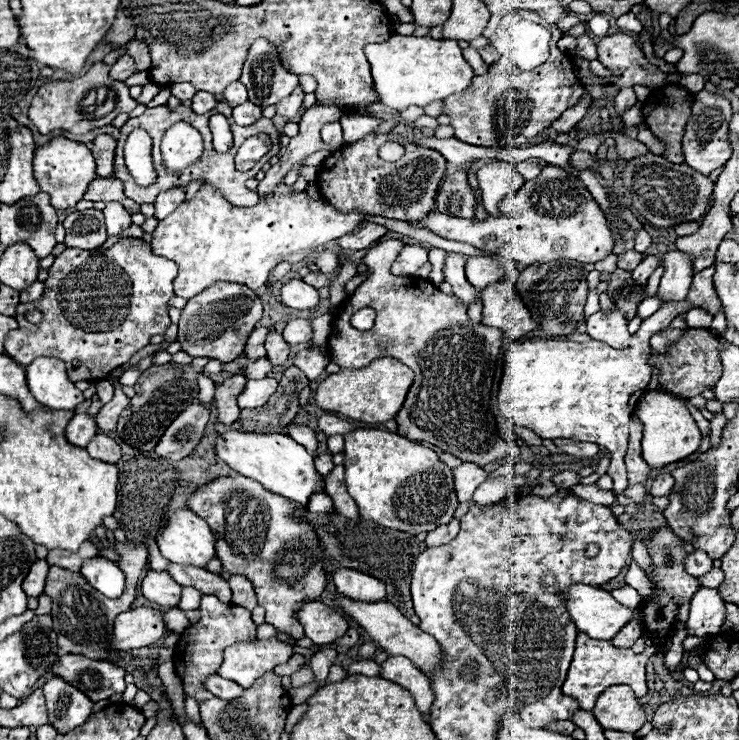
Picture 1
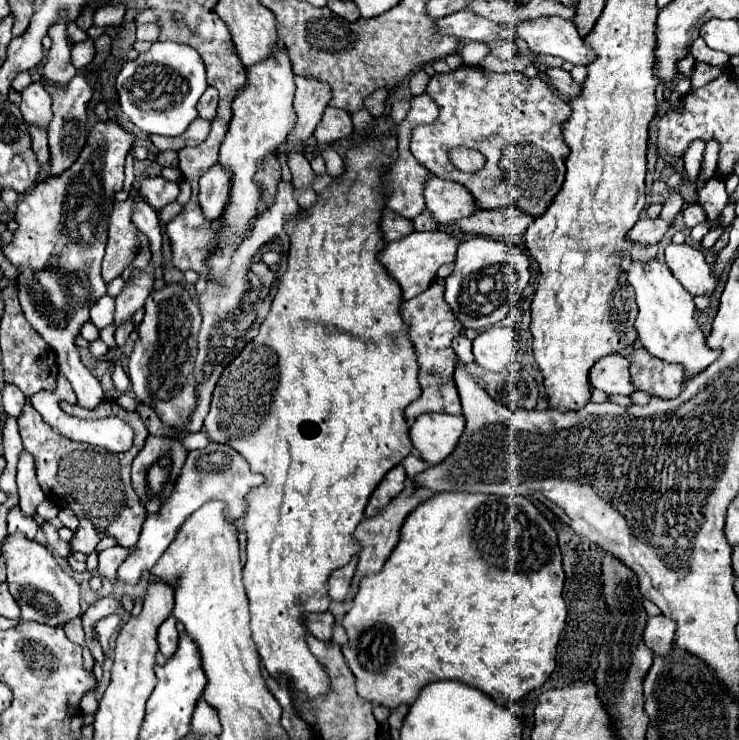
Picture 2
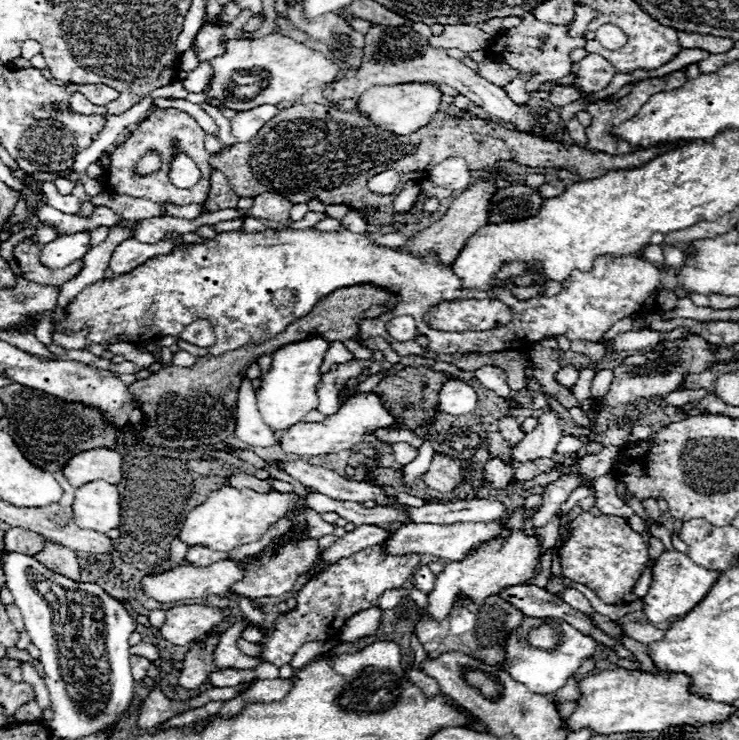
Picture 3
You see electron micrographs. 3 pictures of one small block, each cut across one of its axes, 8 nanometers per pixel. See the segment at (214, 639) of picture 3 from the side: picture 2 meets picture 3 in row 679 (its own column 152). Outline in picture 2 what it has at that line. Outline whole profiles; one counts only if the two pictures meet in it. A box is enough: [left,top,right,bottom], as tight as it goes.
[138,176,180,210]

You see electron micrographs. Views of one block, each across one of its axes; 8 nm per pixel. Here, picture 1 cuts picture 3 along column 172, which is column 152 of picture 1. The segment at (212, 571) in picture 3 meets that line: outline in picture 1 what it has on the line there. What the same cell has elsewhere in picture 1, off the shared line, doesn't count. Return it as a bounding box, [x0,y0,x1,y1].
[140,568,182,608]

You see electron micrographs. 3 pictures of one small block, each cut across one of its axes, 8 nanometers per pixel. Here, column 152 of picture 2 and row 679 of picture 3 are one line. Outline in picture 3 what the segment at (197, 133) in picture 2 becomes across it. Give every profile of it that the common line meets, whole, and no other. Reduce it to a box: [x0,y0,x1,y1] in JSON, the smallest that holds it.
[130,656,150,682]

